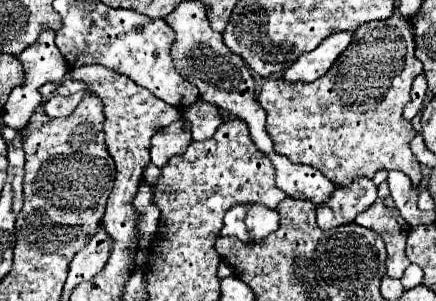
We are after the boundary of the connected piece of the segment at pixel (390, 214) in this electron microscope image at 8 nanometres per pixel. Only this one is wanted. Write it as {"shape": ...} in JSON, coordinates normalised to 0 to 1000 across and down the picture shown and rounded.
{"shape":[[[883,605],[869,611],[865,625],[865,664],[837,704],[828,704],[814,724],[814,738],[856,757],[878,784],[888,824],[888,917],[920,924],[924,897],[938,884],[938,857],[929,844],[929,804],[943,751],[915,718],[915,698],[897,664],[897,638]]]}

